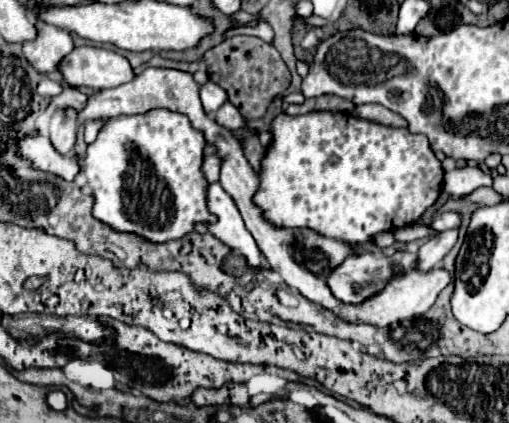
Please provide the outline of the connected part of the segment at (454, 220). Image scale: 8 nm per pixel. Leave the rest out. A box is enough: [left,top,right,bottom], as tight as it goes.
[431,212,461,232]

